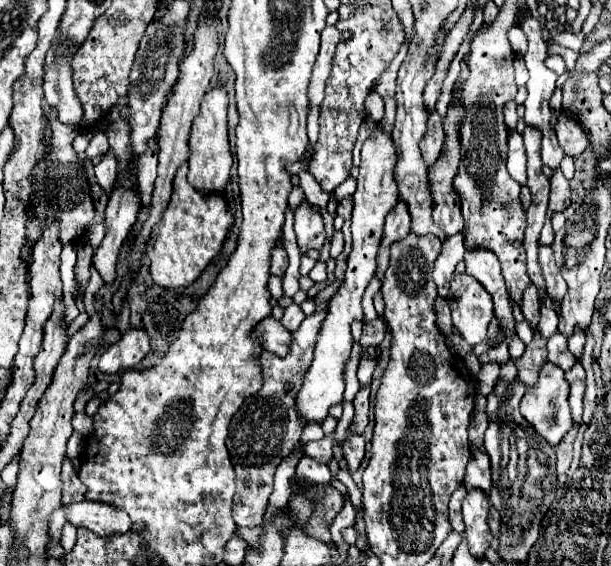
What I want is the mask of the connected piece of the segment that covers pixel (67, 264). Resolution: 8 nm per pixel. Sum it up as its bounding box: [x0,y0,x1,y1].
[60,244,79,325]

